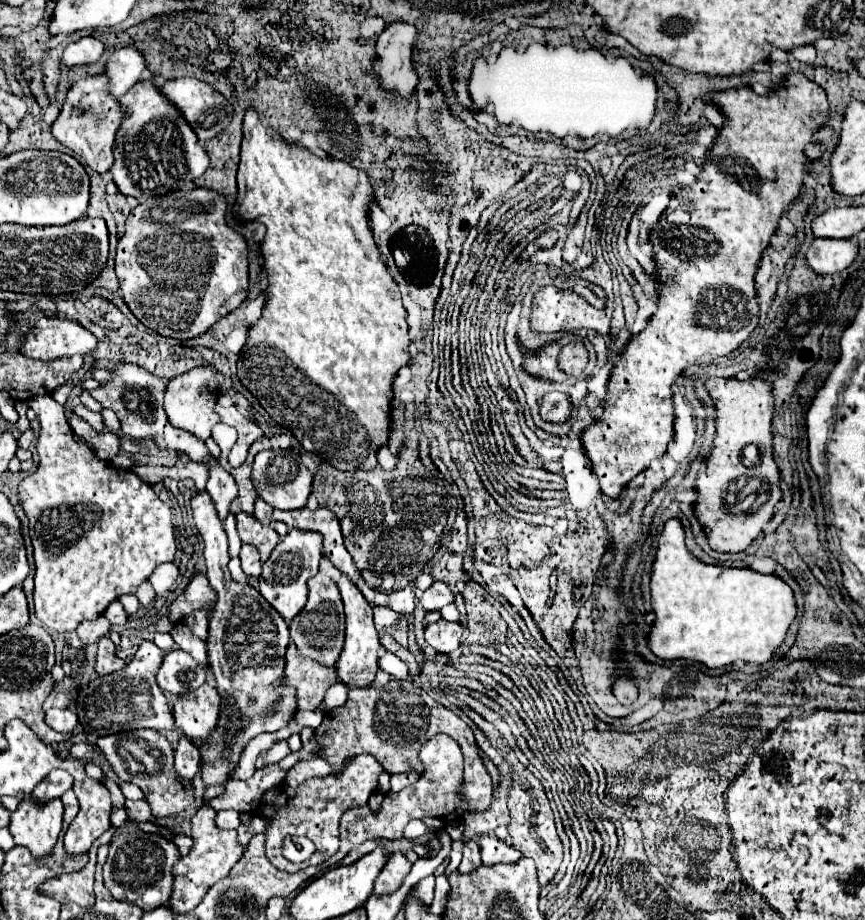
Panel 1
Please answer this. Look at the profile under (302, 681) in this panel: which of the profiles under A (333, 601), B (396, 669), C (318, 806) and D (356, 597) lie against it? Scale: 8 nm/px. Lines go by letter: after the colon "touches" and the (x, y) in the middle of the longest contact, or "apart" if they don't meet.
A: touches (310, 657)
B: apart
C: apart
D: touches (335, 673)

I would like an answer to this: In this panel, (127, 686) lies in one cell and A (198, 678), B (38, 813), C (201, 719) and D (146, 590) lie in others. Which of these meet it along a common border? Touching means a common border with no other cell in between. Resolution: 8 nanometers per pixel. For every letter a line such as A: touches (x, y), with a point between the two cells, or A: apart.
A: touches (156, 674)
B: apart
C: touches (174, 720)
D: apart

